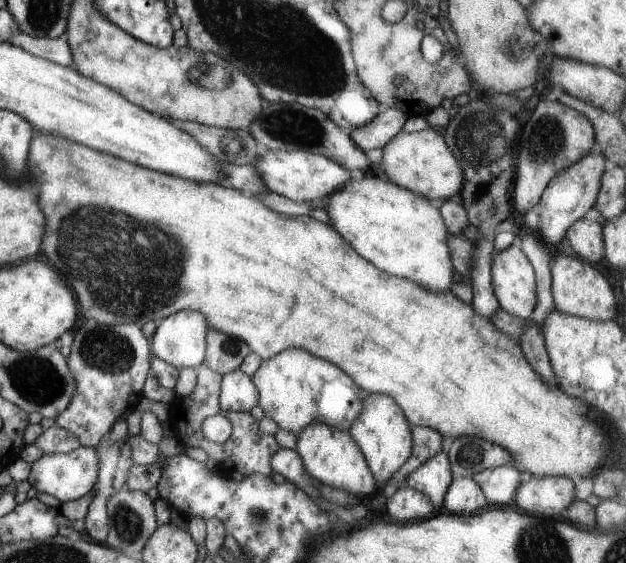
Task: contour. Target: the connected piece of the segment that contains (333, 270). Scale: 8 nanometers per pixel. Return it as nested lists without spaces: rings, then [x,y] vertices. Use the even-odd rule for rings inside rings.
[[[35,136],[31,150],[29,150],[29,168],[39,180],[39,202],[43,208],[43,214],[47,218],[45,238],[43,238],[43,254],[55,264],[59,274],[65,278],[65,282],[75,290],[79,308],[85,318],[93,318],[99,324],[125,324],[135,322],[140,326],[146,322],[162,321],[173,312],[179,310],[197,310],[204,316],[208,326],[216,331],[224,332],[235,339],[243,340],[251,346],[251,350],[261,356],[262,360],[270,359],[279,354],[285,348],[305,348],[311,354],[325,358],[333,364],[337,364],[343,372],[347,372],[355,384],[359,384],[366,393],[383,392],[389,395],[398,406],[402,408],[406,419],[413,427],[429,427],[440,432],[444,437],[453,436],[469,437],[479,436],[479,439],[495,442],[510,452],[513,464],[521,472],[528,472],[533,477],[569,477],[593,476],[604,468],[605,458],[609,454],[610,440],[603,432],[600,424],[595,422],[595,415],[590,411],[578,412],[580,404],[585,404],[583,399],[566,395],[558,385],[546,383],[541,375],[530,367],[527,357],[524,355],[520,344],[509,339],[502,333],[491,320],[479,315],[479,322],[471,304],[462,302],[457,295],[449,291],[427,292],[425,288],[417,286],[416,282],[407,280],[397,275],[390,275],[385,271],[375,268],[365,258],[361,258],[353,247],[329,224],[317,221],[307,216],[287,216],[277,214],[270,208],[261,204],[256,198],[243,194],[241,191],[231,189],[227,185],[217,183],[200,183],[182,179],[164,172],[157,172],[141,165],[129,164],[126,160],[119,160],[115,156],[89,150],[89,147],[79,143],[57,140],[53,136]],[[85,190],[101,190],[103,194],[109,194],[109,204],[105,200],[105,206],[93,212],[89,192]],[[473,324],[479,324],[473,334]]]

